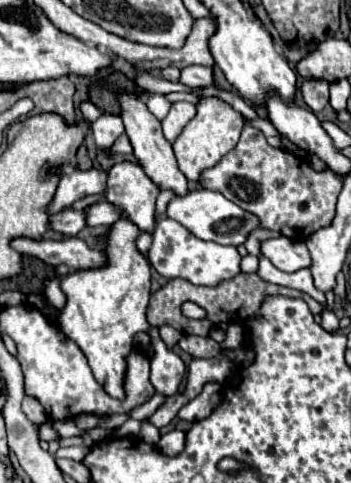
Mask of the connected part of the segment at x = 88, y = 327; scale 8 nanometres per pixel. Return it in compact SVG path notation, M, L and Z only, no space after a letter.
M117 221L107 233L107 265L101 269L77 271L61 279L61 289L67 295L67 305L57 319L59 327L81 347L95 379L103 389L123 399L123 377L127 373L127 353L131 353L131 339L139 331L149 331L147 305L151 273L147 259L135 249L139 229L129 221Z

